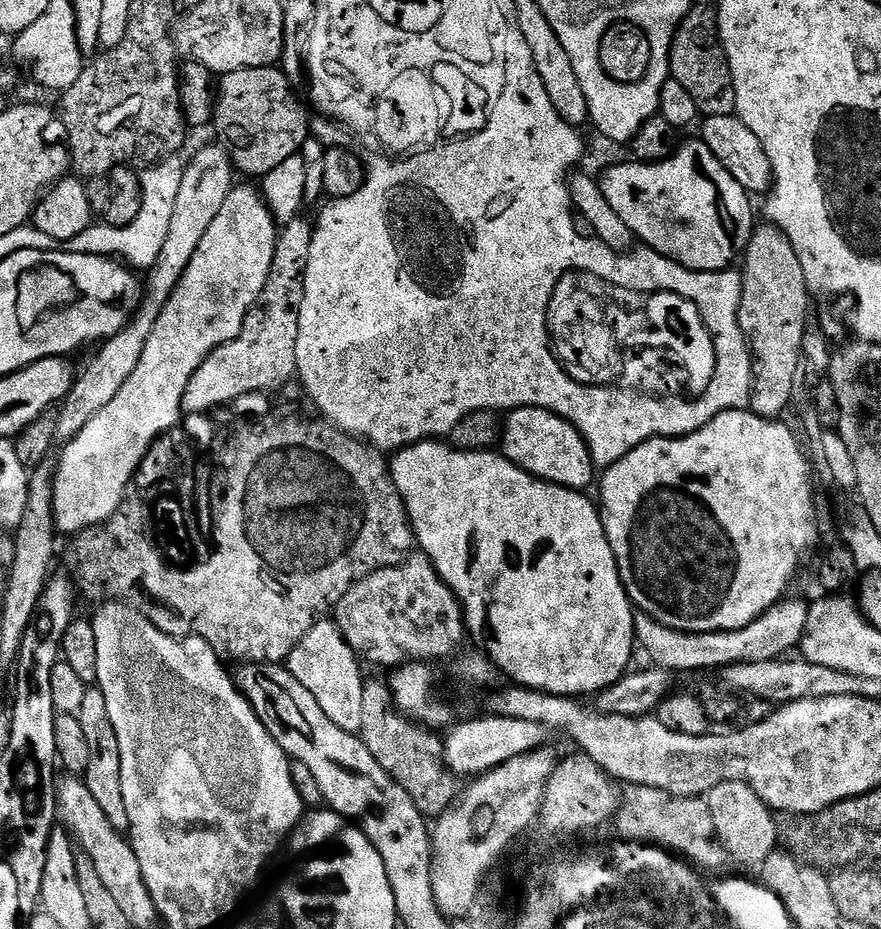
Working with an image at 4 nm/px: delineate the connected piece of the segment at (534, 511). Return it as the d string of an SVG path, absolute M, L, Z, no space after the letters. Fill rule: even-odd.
M423 440L420 444L411 444L402 448L391 457L392 477L404 499L408 516L412 519L412 529L416 532L416 543L423 555L429 556L433 566L450 590L459 598L464 607L466 628L476 640L480 640L483 651L497 669L500 668L512 678L511 683L521 688L533 688L555 696L588 698L599 694L626 675L632 660L632 648L636 643L636 612L631 598L626 594L622 578L618 574L618 566L614 558L614 550L610 550L610 542L604 529L604 517L597 505L587 500L583 491L574 488L563 488L531 476L514 462L510 462L499 451L463 452L452 447L448 442Z

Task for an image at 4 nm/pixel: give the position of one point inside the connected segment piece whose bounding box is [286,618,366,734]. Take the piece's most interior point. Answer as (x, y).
(324, 662)

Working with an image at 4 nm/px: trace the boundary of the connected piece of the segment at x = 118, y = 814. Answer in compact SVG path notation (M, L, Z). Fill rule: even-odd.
M89 686L86 690L86 699L82 701L82 707L76 711L75 716L82 725L84 737L87 739L90 749L90 766L86 766L83 781L94 797L94 802L102 806L102 814L110 818L110 826L114 826L117 832L127 833L130 826L130 814L126 814L126 802L122 802L122 750L118 750L118 734L114 734L114 722L110 722L110 710L106 707L106 698L98 686Z

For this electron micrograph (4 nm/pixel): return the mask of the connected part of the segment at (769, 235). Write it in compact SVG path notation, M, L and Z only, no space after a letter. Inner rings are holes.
M764 222L752 233L747 248L742 252L742 275L744 290L740 303L740 325L748 347L752 349L752 402L751 411L768 420L783 417L783 412L792 404L792 395L796 392L796 375L800 372L800 355L804 352L804 335L808 332L808 296L810 289L802 262L786 234L775 224Z

